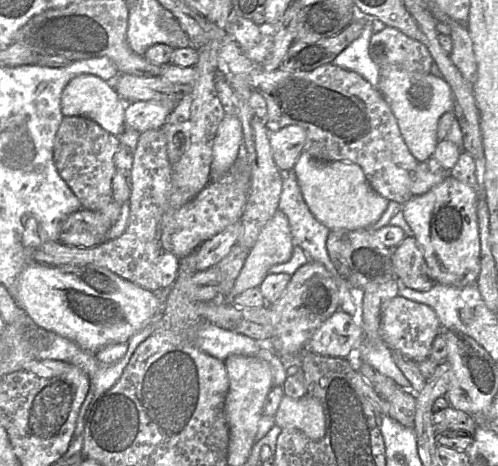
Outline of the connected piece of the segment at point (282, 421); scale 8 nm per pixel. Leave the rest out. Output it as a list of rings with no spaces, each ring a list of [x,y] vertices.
[[[284,395],[276,414],[275,424],[280,428],[295,428],[312,440],[320,440],[326,431],[326,419],[321,402],[313,396],[294,399]]]

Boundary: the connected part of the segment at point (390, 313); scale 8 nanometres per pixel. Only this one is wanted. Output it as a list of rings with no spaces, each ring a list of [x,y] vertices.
[[[397,295],[382,307],[380,324],[382,340],[391,350],[400,352],[415,363],[429,358],[432,344],[441,330],[437,314],[428,305]]]

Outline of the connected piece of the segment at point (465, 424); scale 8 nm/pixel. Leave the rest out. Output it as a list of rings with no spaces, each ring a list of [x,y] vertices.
[[[449,406],[432,414],[433,428],[437,436],[472,436],[478,422],[463,412]]]

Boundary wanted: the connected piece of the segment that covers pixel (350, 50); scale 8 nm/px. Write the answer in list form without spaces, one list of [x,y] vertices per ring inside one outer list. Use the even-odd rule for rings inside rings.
[[[359,13],[357,15],[365,19],[361,35],[340,52],[332,64],[359,74],[374,88],[378,89],[380,67],[370,57],[369,43],[372,34],[381,31],[386,25],[369,15]]]

